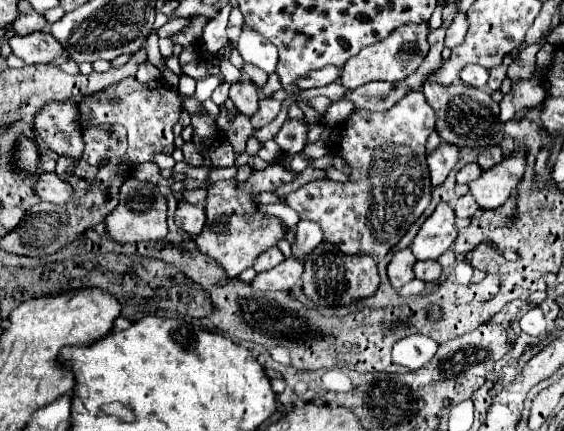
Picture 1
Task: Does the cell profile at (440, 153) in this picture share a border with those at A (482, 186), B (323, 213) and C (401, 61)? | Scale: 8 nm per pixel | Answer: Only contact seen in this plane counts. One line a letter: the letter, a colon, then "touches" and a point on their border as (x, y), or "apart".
A: apart
B: touches (429, 171)
C: apart

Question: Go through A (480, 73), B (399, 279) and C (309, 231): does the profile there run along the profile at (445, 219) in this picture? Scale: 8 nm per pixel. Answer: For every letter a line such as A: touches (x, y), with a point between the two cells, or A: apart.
A: apart
B: touches (413, 254)
C: apart

